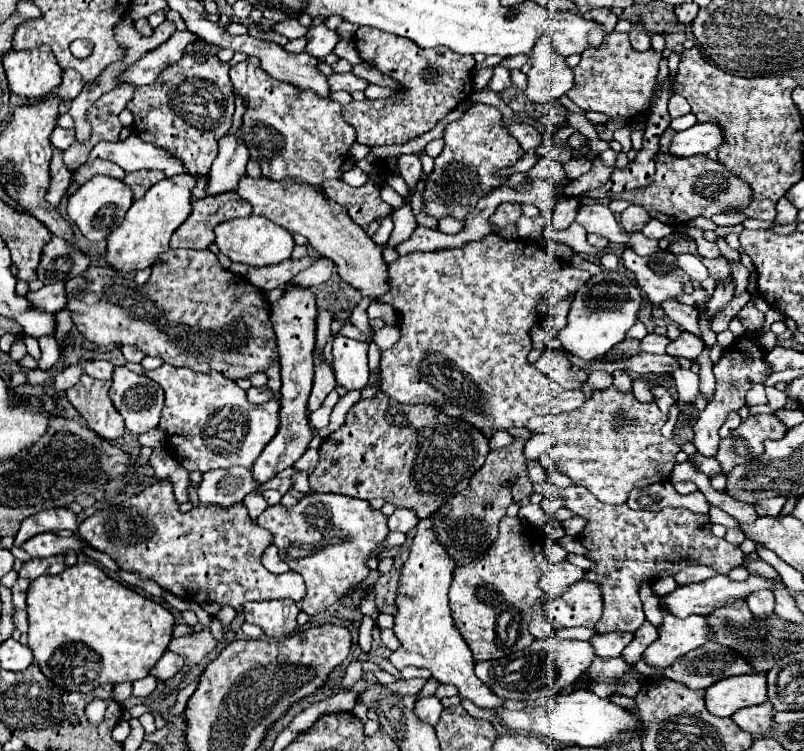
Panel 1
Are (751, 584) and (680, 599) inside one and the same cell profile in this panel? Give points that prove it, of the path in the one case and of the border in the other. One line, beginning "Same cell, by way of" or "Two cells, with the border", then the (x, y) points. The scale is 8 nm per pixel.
Same cell, by way of (715, 599)

